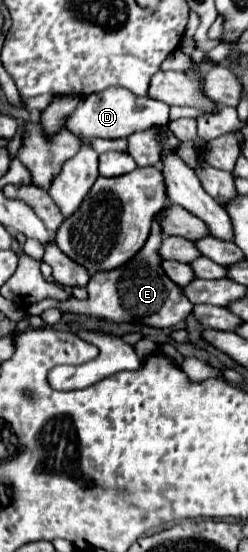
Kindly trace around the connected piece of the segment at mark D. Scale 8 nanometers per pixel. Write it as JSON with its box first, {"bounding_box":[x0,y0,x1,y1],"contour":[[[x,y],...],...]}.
{"bounding_box":[66,88,170,138],"contour":[[[108,88],[102,92],[94,92],[88,96],[82,96],[74,114],[66,118],[66,128],[72,134],[78,134],[78,138],[126,138],[134,132],[152,128],[152,126],[166,126],[168,124],[170,106],[164,102],[158,102],[148,96],[136,96],[134,92],[126,88]]]}

